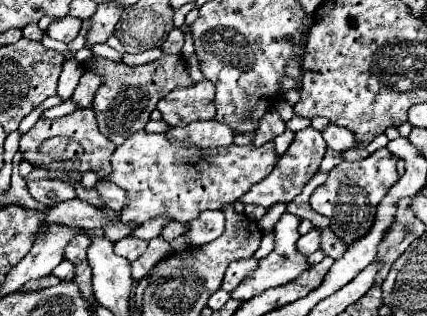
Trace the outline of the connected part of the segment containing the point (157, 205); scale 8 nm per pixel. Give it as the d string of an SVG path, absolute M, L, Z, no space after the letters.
M138 132L114 150L114 154L110 156L110 164L112 164L112 172L104 180L118 184L130 196L130 204L126 204L126 208L120 212L120 220L124 224L142 226L144 222L158 216L166 216L170 220L190 224L204 210L220 210L224 204L236 202L244 192L250 190L252 184L266 178L274 170L276 156L274 156L274 144L264 144L262 148L230 144L230 146L202 150L202 148L182 148L180 144L174 144L174 140L166 140L164 134Z

